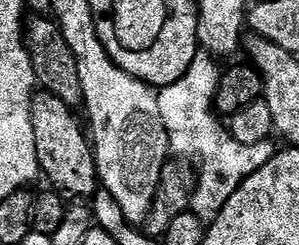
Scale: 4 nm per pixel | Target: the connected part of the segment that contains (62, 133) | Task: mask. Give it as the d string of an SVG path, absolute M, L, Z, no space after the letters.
M40 92L32 99L34 148L38 148L41 175L45 179L48 177L47 185L61 195L72 200L88 200L98 190L96 155L89 135L82 122L80 127L76 114L73 107L62 104L62 100L58 100L58 96L53 94Z

